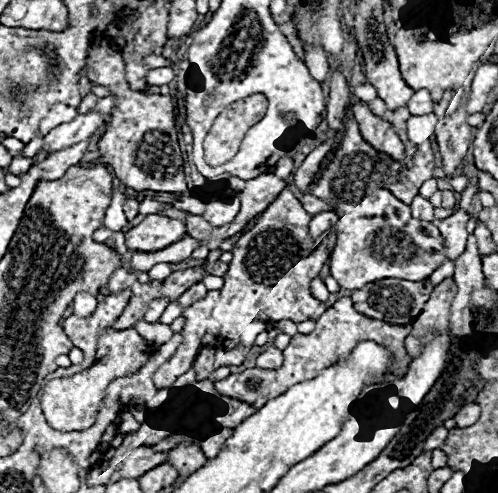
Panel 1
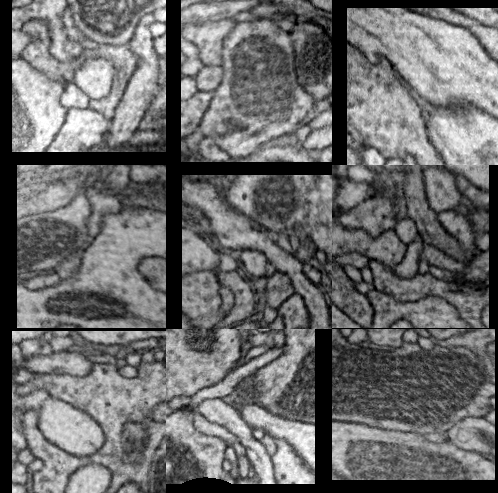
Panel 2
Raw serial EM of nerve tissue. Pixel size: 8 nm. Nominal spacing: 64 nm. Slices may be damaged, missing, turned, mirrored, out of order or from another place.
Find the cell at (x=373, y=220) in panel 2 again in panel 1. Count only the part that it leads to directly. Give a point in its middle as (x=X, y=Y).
(x=204, y=359)

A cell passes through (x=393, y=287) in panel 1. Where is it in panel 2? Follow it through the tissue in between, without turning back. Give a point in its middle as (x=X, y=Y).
(x=317, y=59)

